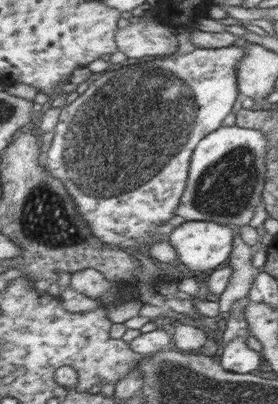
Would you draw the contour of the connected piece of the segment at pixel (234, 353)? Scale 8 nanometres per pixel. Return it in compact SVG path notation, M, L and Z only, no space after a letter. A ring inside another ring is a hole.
M238 336L225 344L220 365L228 371L236 373L251 373L261 362L259 351L254 351L247 345L247 338Z

